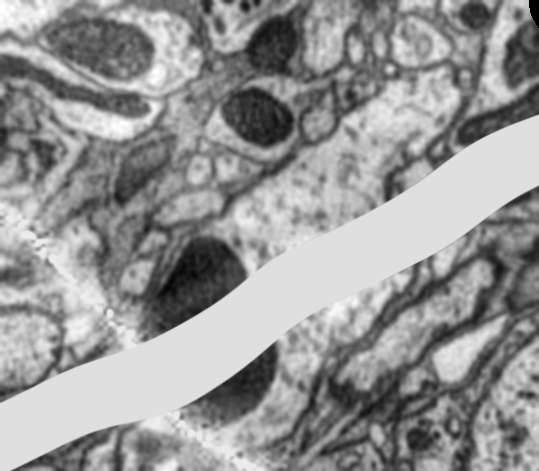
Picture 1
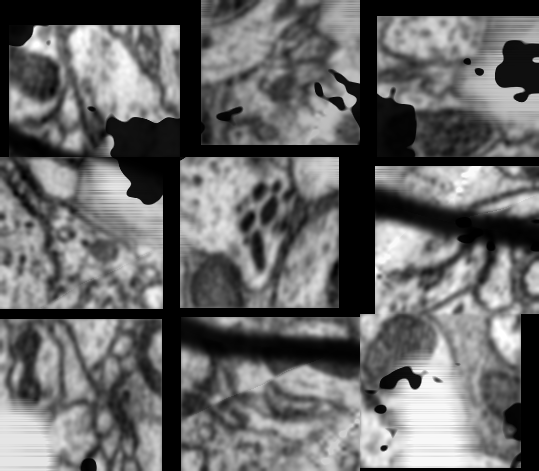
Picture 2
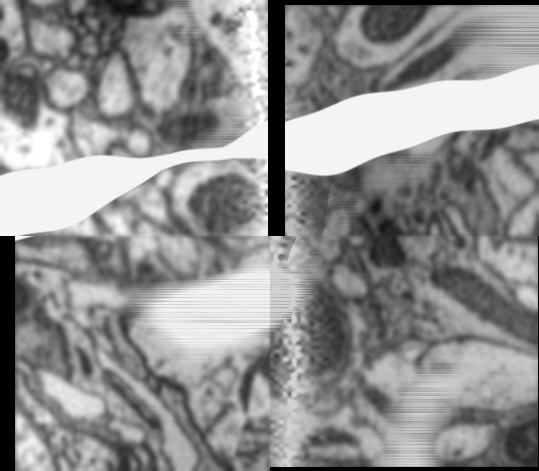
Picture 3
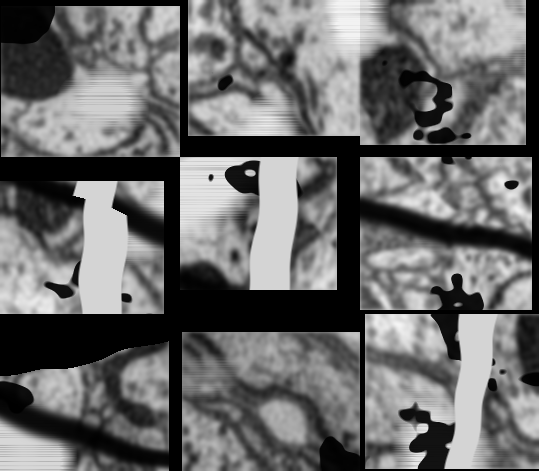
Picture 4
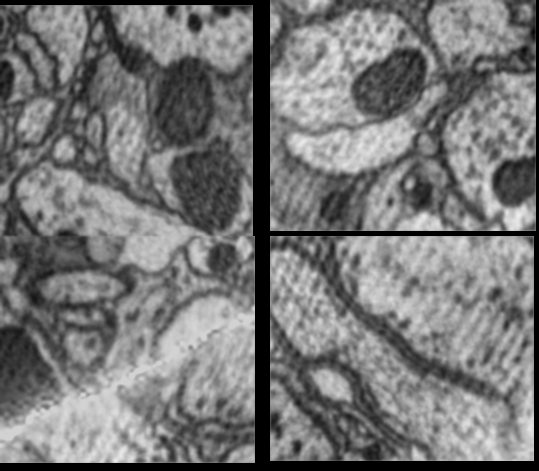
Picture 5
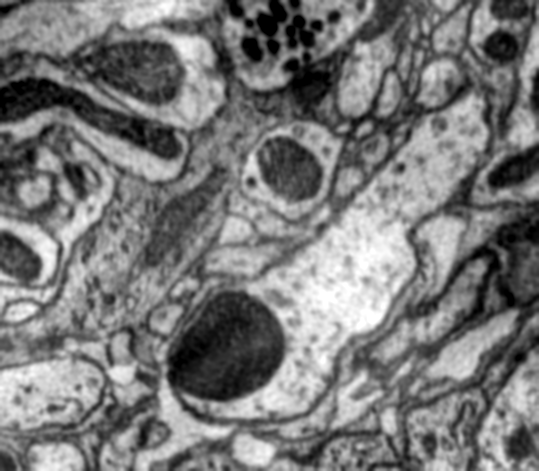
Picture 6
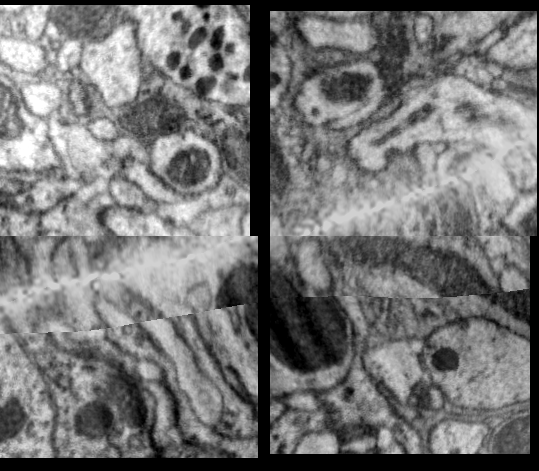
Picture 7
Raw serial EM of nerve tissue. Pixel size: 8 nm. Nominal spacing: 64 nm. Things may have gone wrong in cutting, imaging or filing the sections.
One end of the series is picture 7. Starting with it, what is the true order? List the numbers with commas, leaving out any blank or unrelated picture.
7, 3, 6, 1, 2, 4, 5

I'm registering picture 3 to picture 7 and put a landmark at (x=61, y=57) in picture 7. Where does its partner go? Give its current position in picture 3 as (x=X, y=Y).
(x=102, y=37)

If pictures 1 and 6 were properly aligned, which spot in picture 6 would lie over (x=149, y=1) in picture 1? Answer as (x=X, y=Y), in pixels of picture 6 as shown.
(x=178, y=19)

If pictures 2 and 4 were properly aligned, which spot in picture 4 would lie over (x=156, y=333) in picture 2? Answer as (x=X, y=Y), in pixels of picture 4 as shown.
(x=129, y=373)

